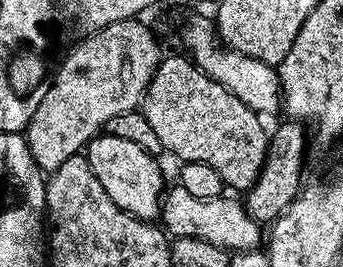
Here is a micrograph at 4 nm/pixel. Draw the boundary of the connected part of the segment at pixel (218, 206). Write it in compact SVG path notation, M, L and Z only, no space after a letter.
M178 184L166 190L161 206L161 225L172 238L205 239L228 251L258 250L265 237L264 230L263 233L259 230L262 229L260 222L249 216L246 204L242 200L234 201L230 195L217 199L197 199Z

